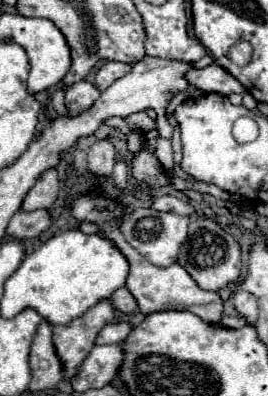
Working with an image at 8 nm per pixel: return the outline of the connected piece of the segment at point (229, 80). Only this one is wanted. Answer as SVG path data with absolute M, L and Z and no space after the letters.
M211 63L205 69L191 69L187 73L187 79L197 89L203 89L207 93L219 93L219 95L231 95L231 93L245 93L245 87L233 75L229 75L221 65Z

